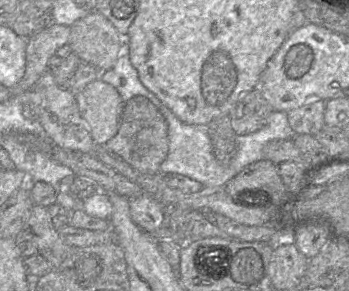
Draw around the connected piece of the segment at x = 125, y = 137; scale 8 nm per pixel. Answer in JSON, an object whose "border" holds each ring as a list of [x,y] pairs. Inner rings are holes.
{"border":[[[136,95],[124,104],[118,132],[104,146],[134,169],[146,174],[158,173],[169,149],[167,122],[149,99]]]}

